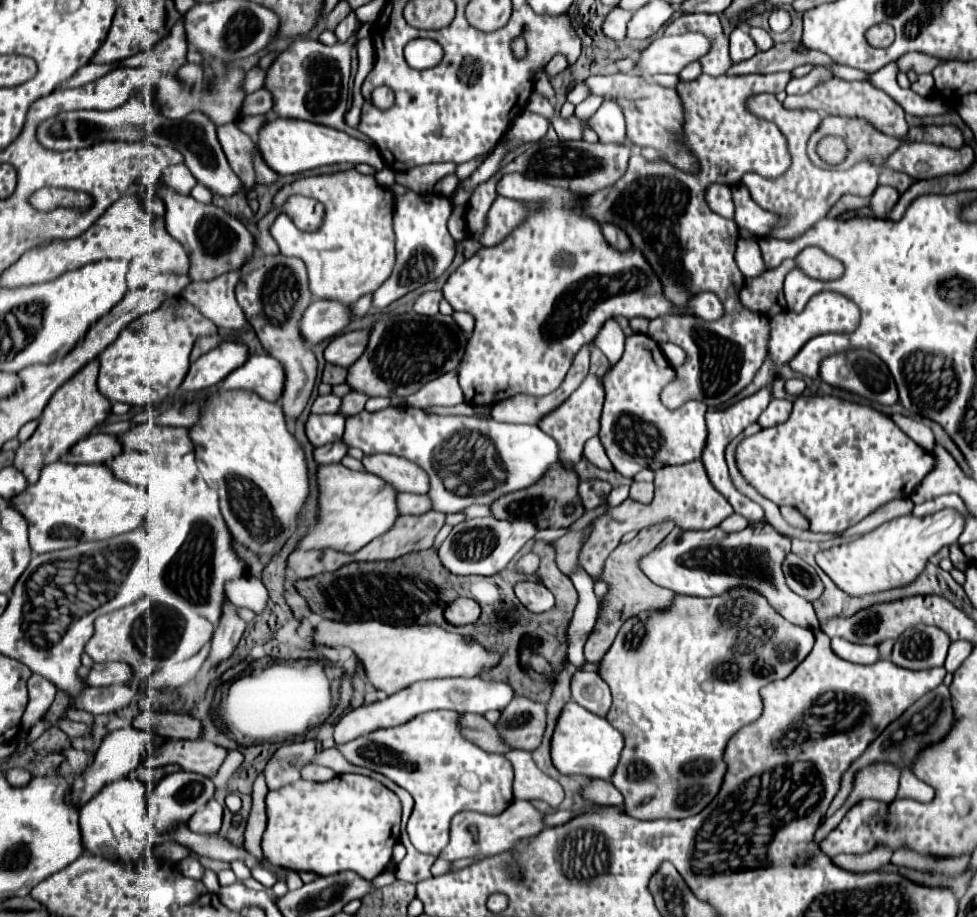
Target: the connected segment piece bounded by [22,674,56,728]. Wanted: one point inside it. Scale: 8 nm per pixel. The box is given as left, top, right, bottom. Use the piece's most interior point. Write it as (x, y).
(41, 691)

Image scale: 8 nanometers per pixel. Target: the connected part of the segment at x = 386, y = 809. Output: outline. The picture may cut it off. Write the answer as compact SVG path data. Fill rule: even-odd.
M342 774L318 784L300 779L266 794L268 828L262 838L264 858L274 866L294 872L330 876L354 870L372 880L392 860L392 848L400 838L402 804L384 784L358 774Z

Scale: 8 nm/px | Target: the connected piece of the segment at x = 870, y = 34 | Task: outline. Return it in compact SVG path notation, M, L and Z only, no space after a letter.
M880 23L867 30L866 39L875 48L886 48L895 39L895 31L890 24Z

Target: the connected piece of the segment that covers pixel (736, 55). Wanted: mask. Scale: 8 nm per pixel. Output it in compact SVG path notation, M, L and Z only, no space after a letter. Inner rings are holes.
M742 26L734 28L732 34L730 34L730 58L732 58L732 62L748 60L748 58L752 58L756 52L758 52L758 48L756 48L754 40L750 38L748 30L742 28Z

